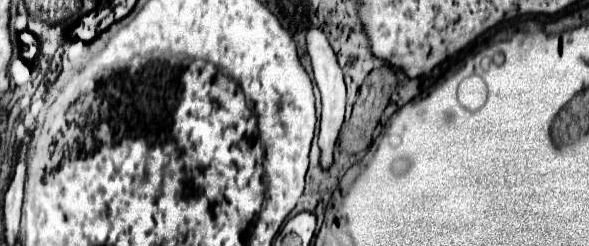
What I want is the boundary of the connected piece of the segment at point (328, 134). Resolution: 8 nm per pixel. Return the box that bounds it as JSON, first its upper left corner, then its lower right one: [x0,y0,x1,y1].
[307,29,345,169]

